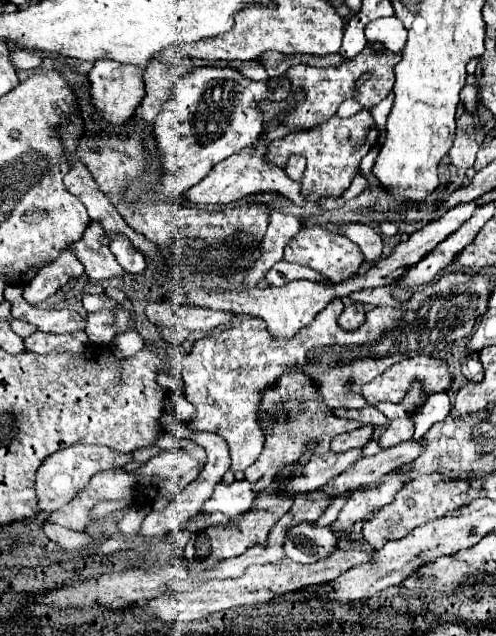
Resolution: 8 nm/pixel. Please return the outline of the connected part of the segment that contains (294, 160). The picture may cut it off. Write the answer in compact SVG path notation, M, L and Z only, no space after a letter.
M290 157L288 159L288 165L286 165L286 173L288 173L288 177L292 177L292 179L300 179L302 177L302 173L304 173L304 165L306 165L306 159L302 159L302 157Z

